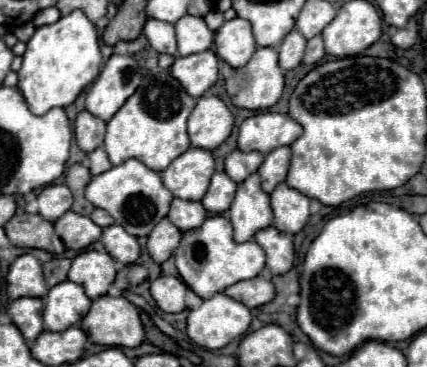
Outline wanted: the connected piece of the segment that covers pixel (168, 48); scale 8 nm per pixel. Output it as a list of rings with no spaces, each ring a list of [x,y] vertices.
[[[148,19],[144,25],[144,35],[150,41],[150,45],[158,53],[170,53],[176,55],[176,37],[174,37],[174,25],[158,21],[158,19]]]

